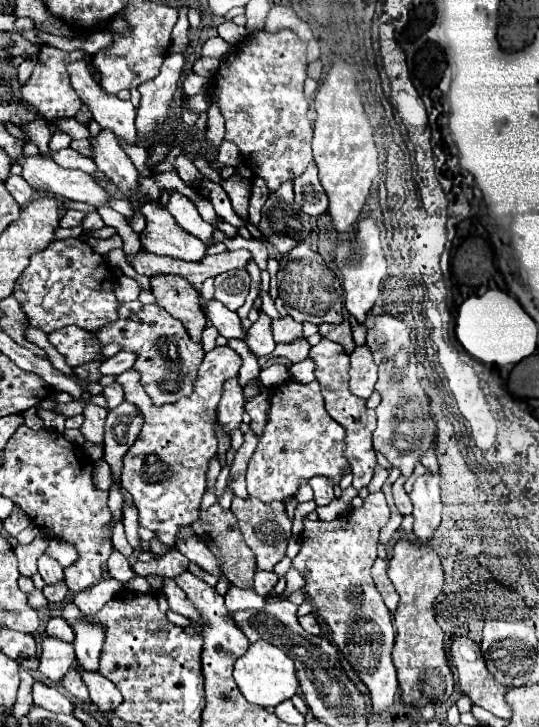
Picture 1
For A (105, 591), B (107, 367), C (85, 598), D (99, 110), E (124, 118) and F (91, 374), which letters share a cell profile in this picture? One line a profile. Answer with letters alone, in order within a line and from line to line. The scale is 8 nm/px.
A C
B
D E
F

